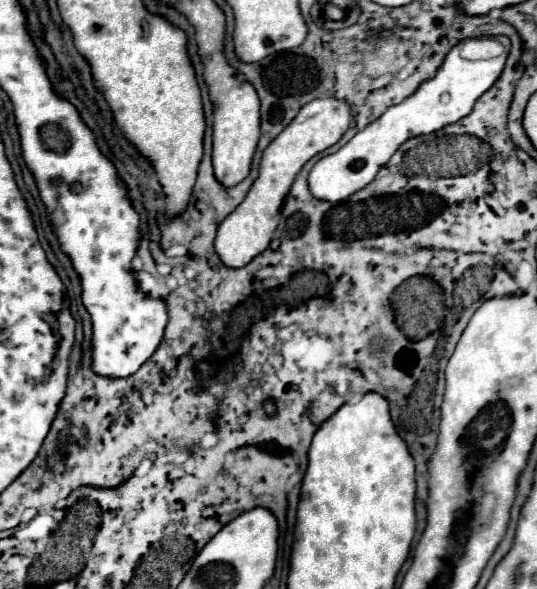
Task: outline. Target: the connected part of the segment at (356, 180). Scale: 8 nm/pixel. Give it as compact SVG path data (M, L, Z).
M501 39L501 43L505 45L505 53L499 57L493 57L493 59L485 59L485 61L467 61L467 59L459 57L459 47L455 45L447 53L447 57L445 57L443 65L437 69L435 77L423 81L413 95L409 95L399 105L389 107L379 119L369 123L363 131L355 133L353 139L347 145L343 145L339 151L325 155L323 159L319 159L315 163L315 167L309 173L311 195L315 199L329 201L329 203L339 203L339 201L347 199L349 195L353 195L355 191L363 189L365 185L369 185L373 181L379 167L387 165L387 161L399 149L401 143L405 143L411 137L423 135L423 133L439 131L441 127L451 125L451 123L459 121L461 117L469 115L475 101L487 89L491 89L491 85L497 81L497 77L503 71L503 65L505 65L505 59L509 53L509 41Z

